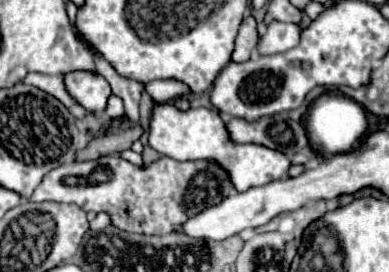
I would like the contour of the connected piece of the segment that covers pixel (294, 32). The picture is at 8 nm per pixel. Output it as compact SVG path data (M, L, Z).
M273 21L267 27L267 33L261 37L257 49L261 55L271 55L271 53L281 53L297 47L301 41L301 27L297 23L283 23L283 21Z

